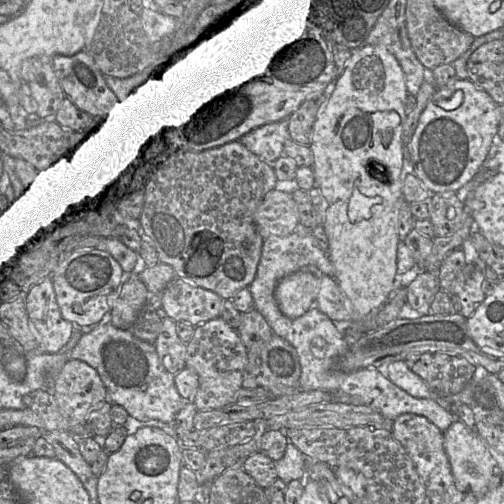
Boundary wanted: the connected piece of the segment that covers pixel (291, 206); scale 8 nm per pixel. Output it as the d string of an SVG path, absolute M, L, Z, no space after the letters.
M276 188L269 191L254 213L254 223L264 240L292 233L299 223L299 212L292 193Z

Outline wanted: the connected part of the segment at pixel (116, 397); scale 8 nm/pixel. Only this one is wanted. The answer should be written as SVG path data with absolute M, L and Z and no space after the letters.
M107 319L81 328L82 335L77 344L68 352L69 358L84 361L96 370L106 388L108 401L122 406L129 416L139 421L159 420L165 424L172 424L179 410L190 401L177 392L174 375L163 368L154 345L136 338L129 329L114 327Z

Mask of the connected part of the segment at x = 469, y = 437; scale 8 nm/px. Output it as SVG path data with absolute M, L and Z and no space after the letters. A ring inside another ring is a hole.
M462 420L454 421L444 431L444 449L451 465L456 487L465 495L469 492L486 493L501 482L502 470L491 454L489 444L476 429L468 427Z

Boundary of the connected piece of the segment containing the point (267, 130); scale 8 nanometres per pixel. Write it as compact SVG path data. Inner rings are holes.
M288 118L278 122L268 123L257 127L241 136L238 141L242 143L249 151L258 156L262 161L273 167L274 162L284 155L284 143L291 139L288 129Z

